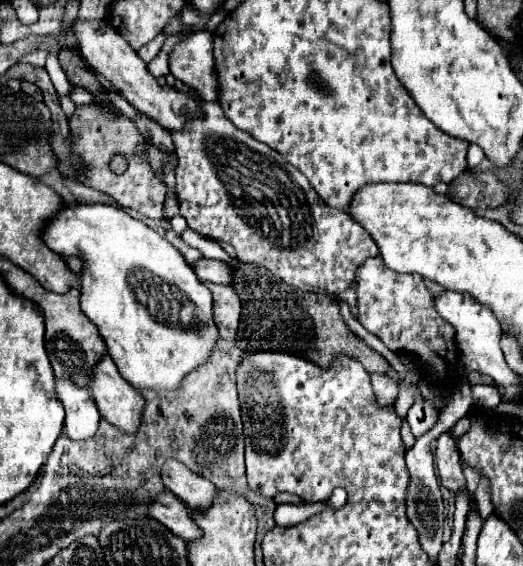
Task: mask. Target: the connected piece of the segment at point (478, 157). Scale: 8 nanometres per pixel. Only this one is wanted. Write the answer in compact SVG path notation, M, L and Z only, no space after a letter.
M470 144L470 148L468 148L468 168L470 168L470 170L476 168L476 166L482 162L482 158L484 158L482 148L476 146L476 144Z

